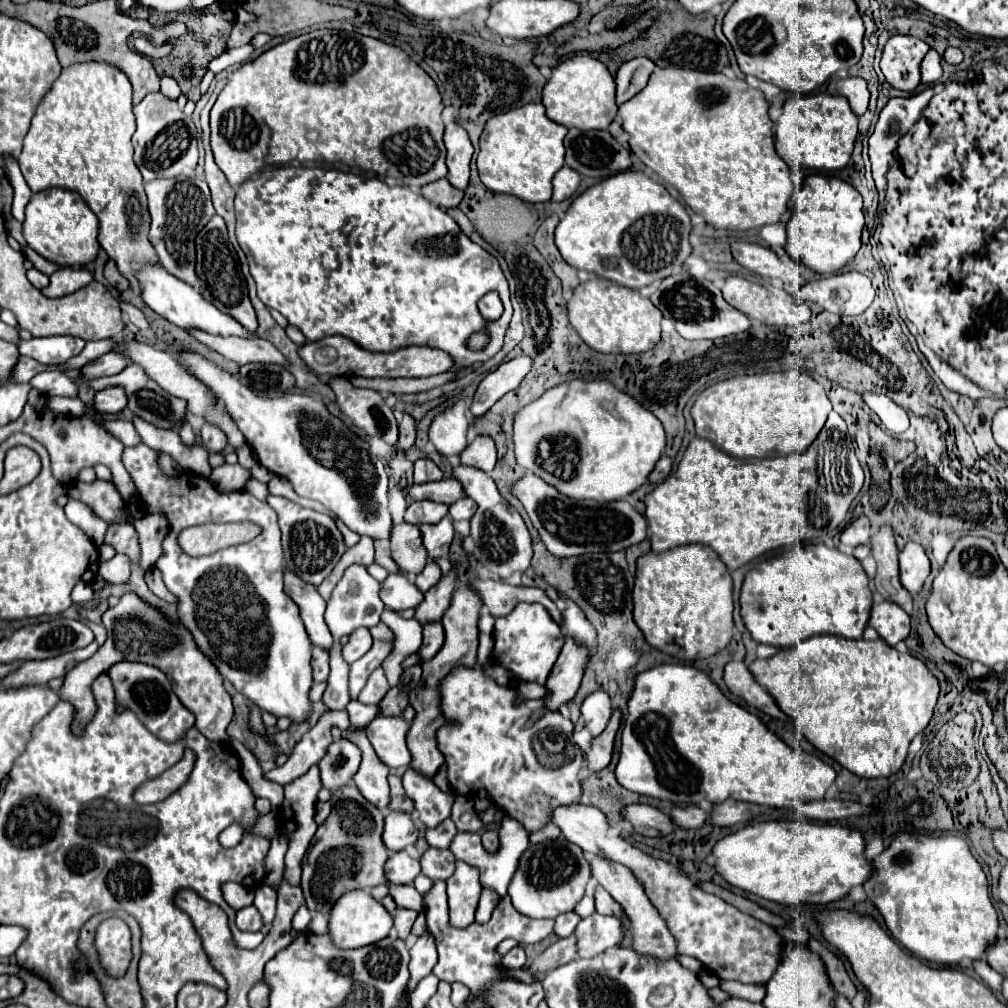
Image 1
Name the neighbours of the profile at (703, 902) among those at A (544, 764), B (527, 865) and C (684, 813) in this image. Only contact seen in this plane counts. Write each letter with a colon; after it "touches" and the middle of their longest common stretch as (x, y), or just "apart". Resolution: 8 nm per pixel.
A: touches (560, 806)
B: touches (576, 845)
C: apart

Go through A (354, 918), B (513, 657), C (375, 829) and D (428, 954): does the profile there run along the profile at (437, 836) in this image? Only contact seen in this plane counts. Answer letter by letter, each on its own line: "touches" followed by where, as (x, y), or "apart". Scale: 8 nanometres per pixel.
A: apart
B: apart
C: apart
D: apart

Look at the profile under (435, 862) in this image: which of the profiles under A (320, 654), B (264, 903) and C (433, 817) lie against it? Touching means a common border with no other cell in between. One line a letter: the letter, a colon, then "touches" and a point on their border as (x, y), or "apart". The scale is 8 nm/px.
A: apart
B: apart
C: apart

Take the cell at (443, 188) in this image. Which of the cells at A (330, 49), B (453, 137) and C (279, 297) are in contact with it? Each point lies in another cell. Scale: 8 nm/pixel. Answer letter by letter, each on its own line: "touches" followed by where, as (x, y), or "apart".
A: touches (433, 181)
B: touches (453, 185)
C: touches (424, 196)

